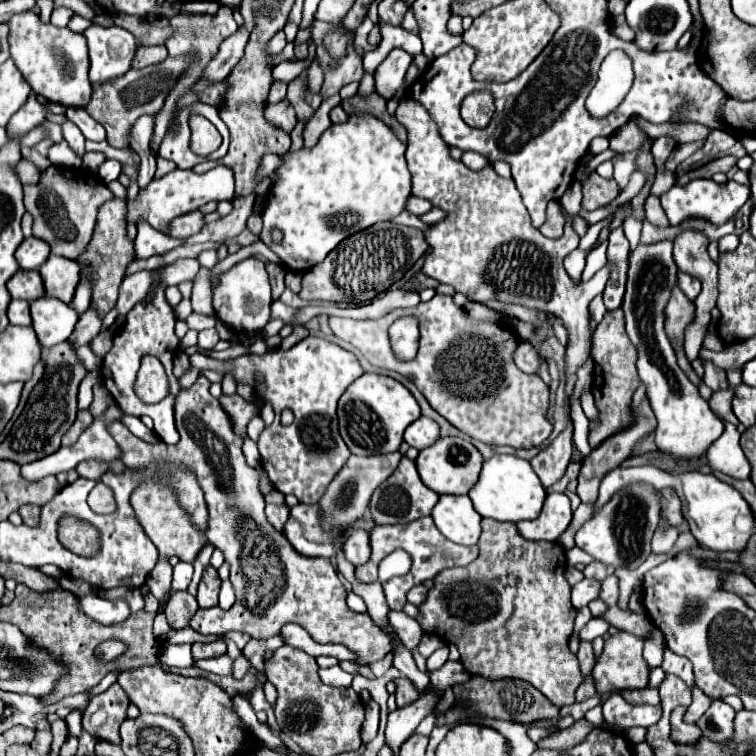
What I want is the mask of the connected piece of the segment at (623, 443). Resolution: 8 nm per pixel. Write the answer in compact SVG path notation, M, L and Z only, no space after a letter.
M645 400L641 406L641 412L637 414L637 424L607 438L599 448L595 448L581 466L579 472L579 486L577 486L577 494L581 498L581 502L595 502L597 500L597 488L599 482L603 478L603 474L607 470L617 468L625 458L629 458L633 444L647 434L649 430L653 430L657 426L653 410L649 406L649 402Z

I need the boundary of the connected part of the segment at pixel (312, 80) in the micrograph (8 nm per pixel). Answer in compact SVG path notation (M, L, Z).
M317 58L311 60L307 72L309 72L309 90L311 92L319 92L321 86L323 86L323 68L319 66L319 60Z

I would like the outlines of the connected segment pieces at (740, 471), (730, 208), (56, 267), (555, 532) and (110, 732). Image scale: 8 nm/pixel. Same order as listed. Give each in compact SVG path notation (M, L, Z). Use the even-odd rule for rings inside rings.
M725 422L725 432L707 450L709 466L737 480L747 480L751 476L751 466L739 446L739 432L733 424Z
M693 180L687 186L673 186L667 194L661 196L661 204L673 226L679 226L687 218L703 218L715 226L721 226L739 212L739 208L749 200L749 194L749 186L741 186L733 180L725 184L717 184L713 180Z
M51 254L39 270L41 270L39 274L43 278L43 284L45 284L45 294L69 304L79 284L81 266L75 260L67 260L63 256Z
M547 494L541 514L529 522L517 522L517 530L525 540L555 542L571 522L571 504L567 494Z
M113 684L107 692L89 700L83 712L83 728L97 740L109 740L119 744L119 726L127 718L125 710L129 698L119 684Z

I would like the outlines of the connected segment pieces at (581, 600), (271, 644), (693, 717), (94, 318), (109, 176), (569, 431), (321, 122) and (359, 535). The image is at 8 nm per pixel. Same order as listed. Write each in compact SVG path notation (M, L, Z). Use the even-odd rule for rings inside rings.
M581 580L579 584L575 584L571 588L571 604L579 610L583 606L587 606L591 600L595 600L599 596L599 582L597 580Z
M279 634L273 636L273 638L269 638L269 640L255 640L255 638L251 638L249 644L243 648L243 656L249 658L249 660L253 662L253 666L261 674L265 675L263 665L263 656L265 656L265 652L273 652L275 648L281 648L281 644L285 644L285 642L283 642L283 638L281 638Z
M693 688L693 702L687 708L687 712L685 712L685 722L697 722L707 712L709 704L711 704L711 698L705 696L703 690Z
M89 308L77 322L77 328L73 330L73 336L69 338L69 342L79 348L83 344L89 344L101 330L101 318L97 316L97 312L93 308Z
M105 160L105 162L99 166L97 174L99 174L99 178L101 178L105 184L109 184L109 182L117 180L117 176L121 174L121 162L117 162L117 160Z
M573 420L547 448L543 448L531 460L531 466L545 488L563 478L571 460L571 452L573 452Z
M333 96L329 100L325 100L319 110L315 112L315 116L305 124L305 130L303 130L303 148L311 148L317 144L319 136L331 126L331 120L329 120L329 110L333 106L341 104L341 98L339 96Z
M353 528L353 530L349 532L349 536L345 538L343 552L345 552L345 558L347 558L353 566L365 564L365 562L369 560L369 556L371 556L369 534L367 534L363 528Z

